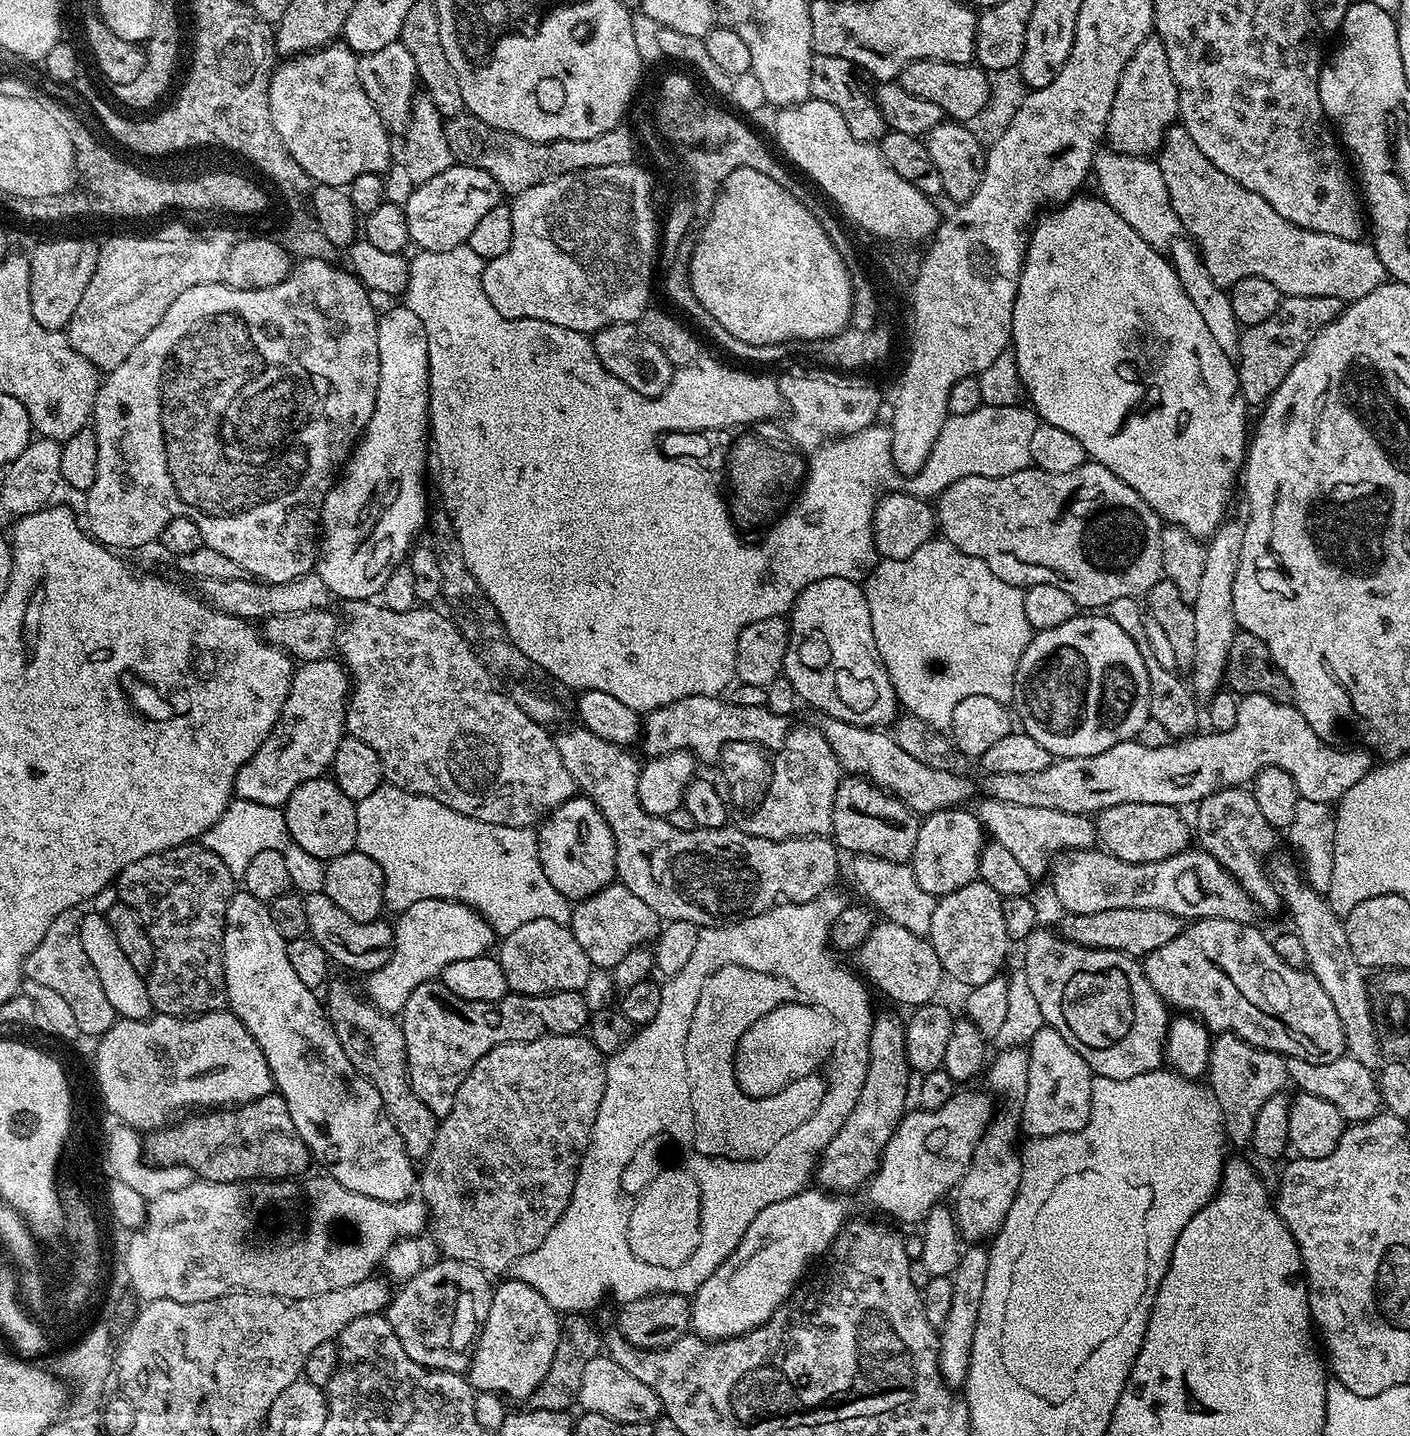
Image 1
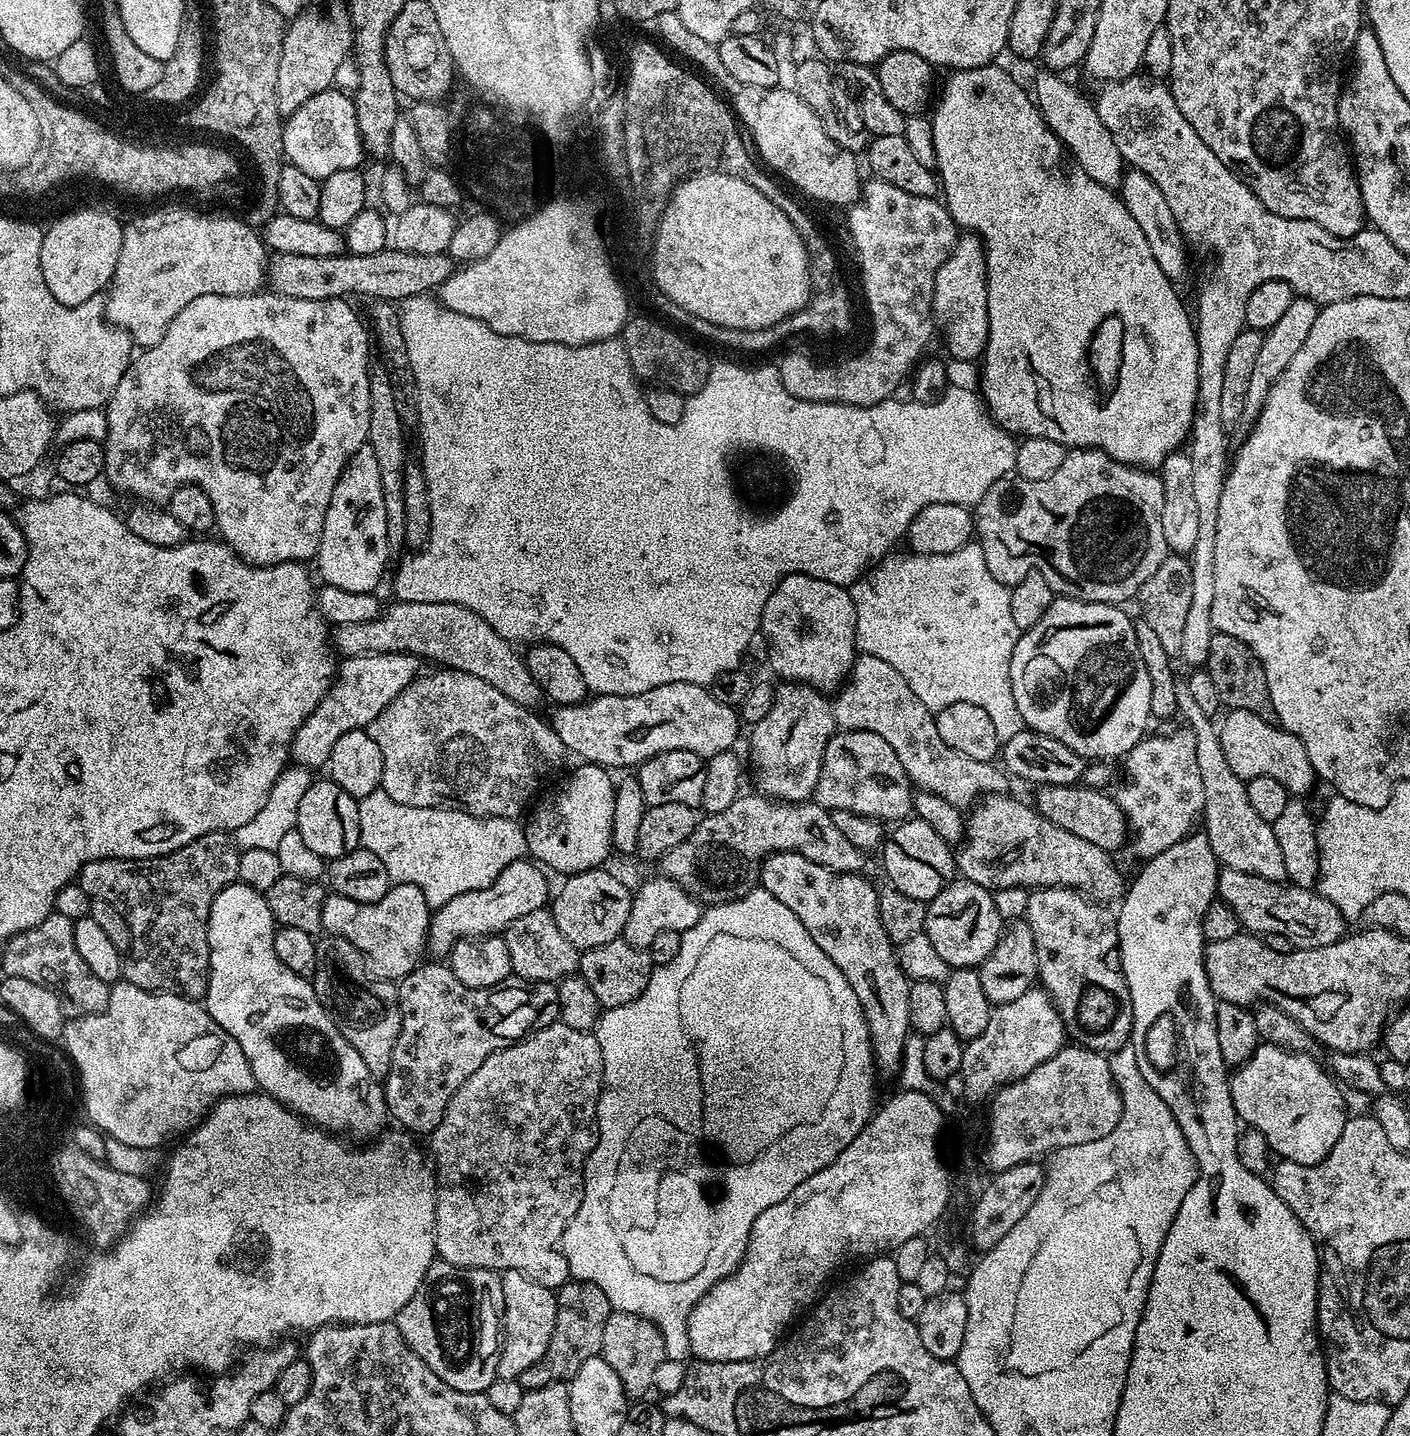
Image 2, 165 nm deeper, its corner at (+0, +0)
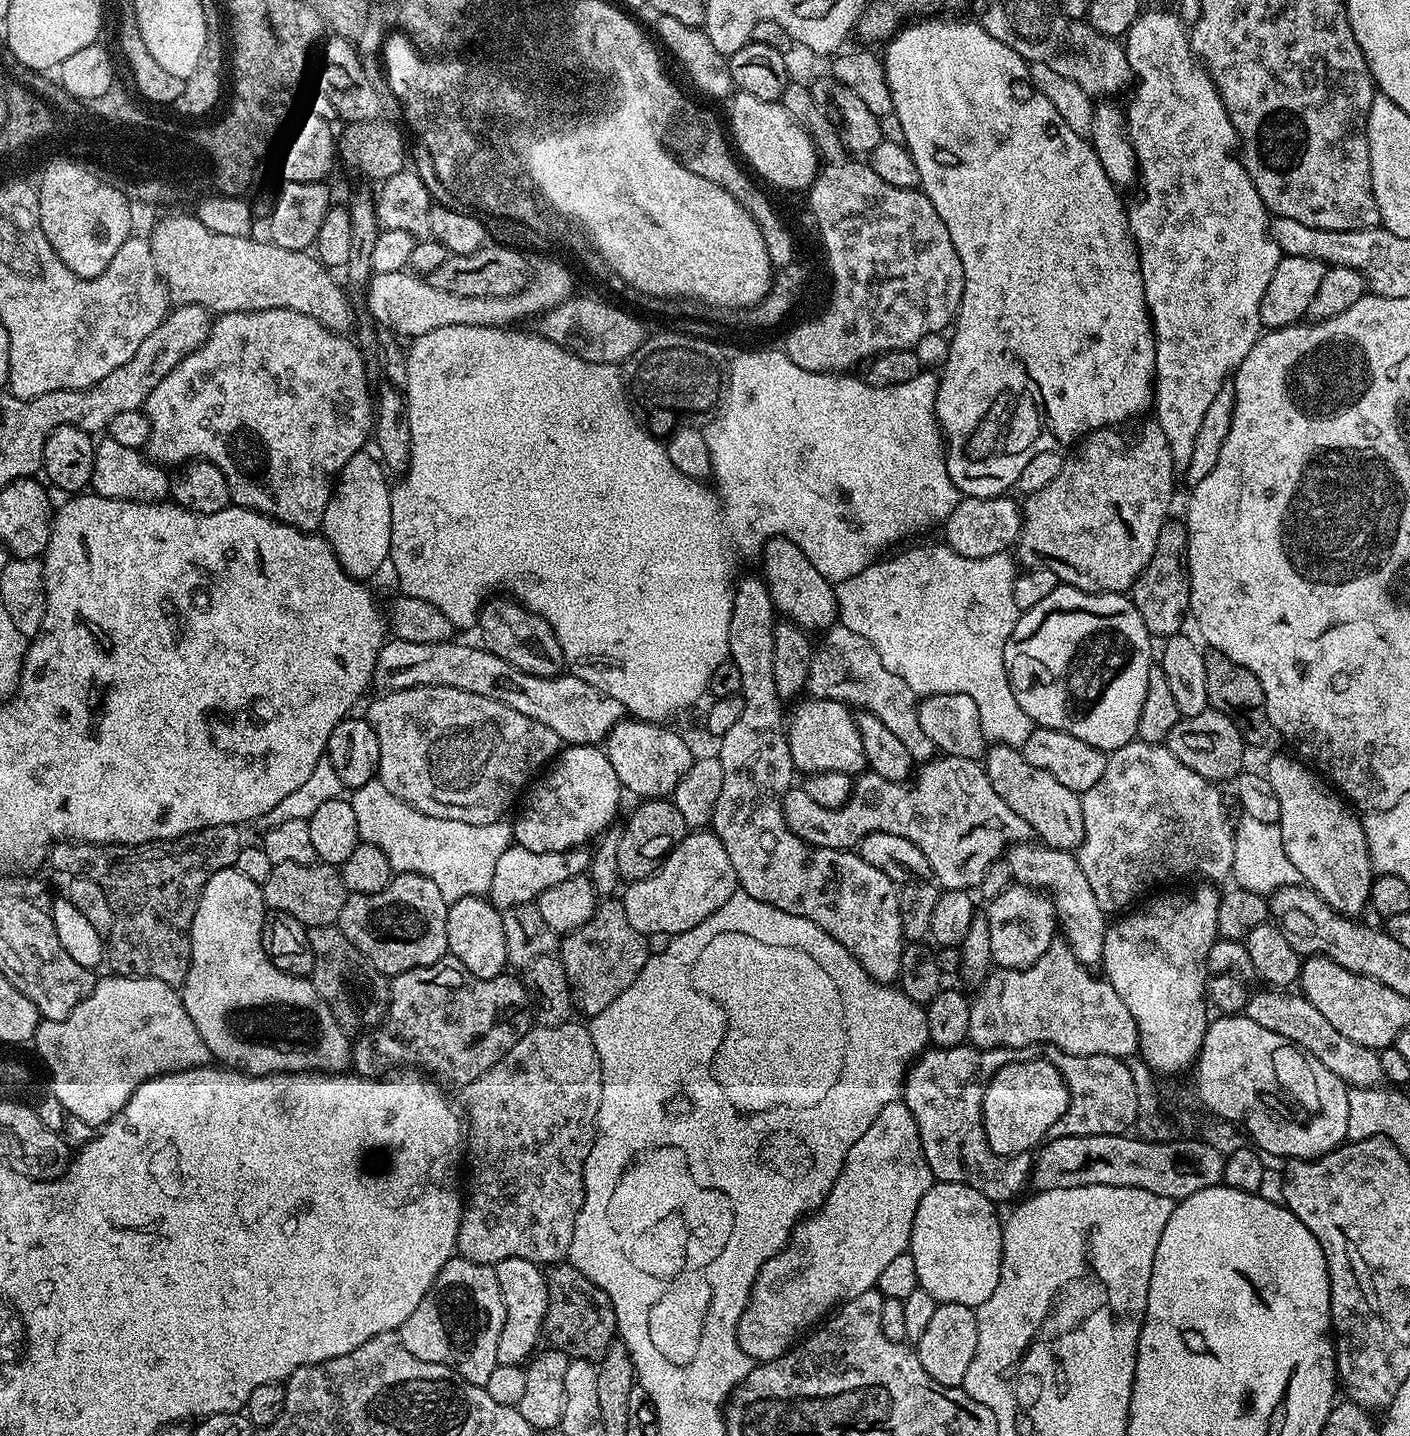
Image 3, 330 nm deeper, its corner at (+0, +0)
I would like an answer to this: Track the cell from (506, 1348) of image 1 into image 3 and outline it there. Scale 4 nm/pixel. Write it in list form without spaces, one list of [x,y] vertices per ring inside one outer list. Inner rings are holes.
[[[506,1258],[494,1267],[506,1306],[506,1322],[498,1338],[496,1363],[523,1365],[537,1351],[536,1343],[539,1345],[542,1340],[548,1305],[548,1282],[541,1265],[526,1262],[526,1258]]]

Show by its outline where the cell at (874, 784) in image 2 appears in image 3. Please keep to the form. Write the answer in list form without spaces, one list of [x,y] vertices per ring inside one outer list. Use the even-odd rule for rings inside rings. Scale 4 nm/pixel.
[[[808,696],[799,699],[793,709],[790,708],[787,718],[785,732],[790,746],[793,769],[800,774],[812,775],[824,772],[844,772],[851,776],[859,775],[865,771],[865,751],[862,747],[861,734],[858,732],[855,715],[853,711],[838,700],[818,699]]]

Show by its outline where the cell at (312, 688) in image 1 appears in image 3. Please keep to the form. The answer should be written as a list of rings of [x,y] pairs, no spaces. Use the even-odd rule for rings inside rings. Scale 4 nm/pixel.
[[[395,638],[389,639],[378,654],[378,662],[376,669],[372,675],[375,687],[380,687],[380,690],[397,692],[398,690],[406,690],[407,688],[417,688],[418,686],[450,686],[458,690],[466,690],[470,694],[482,694],[482,698],[494,698],[494,702],[502,702],[502,706],[506,706],[510,710],[518,710],[518,714],[526,714],[526,718],[534,718],[534,722],[538,722],[542,726],[550,726],[550,730],[554,730],[554,734],[558,734],[558,738],[568,746],[574,744],[590,744],[600,746],[605,743],[605,740],[610,735],[612,727],[620,720],[625,719],[626,713],[624,707],[615,698],[610,698],[609,694],[602,694],[601,690],[590,686],[589,682],[582,682],[582,678],[571,674],[561,674],[555,677],[535,677],[534,674],[524,673],[518,666],[512,666],[510,662],[506,662],[504,658],[500,658],[496,654],[489,652],[486,647],[478,646],[475,648],[472,644],[456,644],[455,639],[447,640],[446,642],[438,642],[437,644],[423,644],[422,642],[402,642]]]

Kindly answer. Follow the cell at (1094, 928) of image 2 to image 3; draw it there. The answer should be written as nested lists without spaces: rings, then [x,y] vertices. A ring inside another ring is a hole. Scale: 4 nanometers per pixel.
[[[1025,842],[1009,847],[1006,859],[1013,870],[1013,881],[1025,884],[1028,888],[1047,890],[1056,907],[1056,919],[1063,939],[1070,945],[1072,952],[1089,966],[1096,966],[1104,958],[1104,933],[1106,914],[1090,890],[1090,881],[1082,874],[1079,859],[1071,851],[1063,848],[1049,848],[1043,842]]]

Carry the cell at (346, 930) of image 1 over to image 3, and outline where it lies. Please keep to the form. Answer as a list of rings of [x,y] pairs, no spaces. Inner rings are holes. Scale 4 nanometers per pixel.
[[[402,872],[393,875],[392,881],[378,894],[349,895],[348,901],[342,906],[342,914],[338,927],[350,942],[376,967],[389,978],[402,974],[406,970],[414,970],[422,966],[430,966],[434,962],[445,959],[449,955],[446,942],[446,918],[449,904],[442,898],[438,886],[430,882],[430,878],[419,876],[413,872]]]

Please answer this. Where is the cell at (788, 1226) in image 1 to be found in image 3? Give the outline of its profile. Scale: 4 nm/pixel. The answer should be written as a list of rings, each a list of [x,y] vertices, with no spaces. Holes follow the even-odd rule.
[[[903,1102],[886,1106],[886,1110],[870,1122],[866,1134],[850,1146],[850,1154],[846,1154],[846,1162],[823,1204],[797,1223],[787,1248],[761,1266],[752,1287],[748,1309],[740,1315],[736,1331],[738,1346],[753,1362],[778,1358],[797,1343],[801,1333],[819,1325],[845,1300],[853,1300],[858,1298],[858,1294],[873,1291],[882,1269],[893,1258],[898,1258],[898,1254],[909,1251],[908,1243],[912,1237],[914,1214],[918,1214],[918,1202],[922,1202],[926,1190],[930,1190],[933,1183],[932,1171],[922,1154],[914,1114],[910,1114]]]

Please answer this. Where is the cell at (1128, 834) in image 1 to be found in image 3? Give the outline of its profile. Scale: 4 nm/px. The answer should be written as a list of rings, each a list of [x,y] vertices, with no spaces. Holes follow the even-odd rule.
[[[992,744],[983,757],[984,773],[990,778],[990,786],[994,786],[994,794],[1031,826],[1033,833],[1049,848],[1065,850],[1079,849],[1084,840],[1084,823],[1082,822],[1082,806],[1080,796],[1070,791],[1054,774],[1046,774],[1046,770],[1038,770],[1038,766],[1030,766],[1024,760],[1023,751],[1005,744]]]

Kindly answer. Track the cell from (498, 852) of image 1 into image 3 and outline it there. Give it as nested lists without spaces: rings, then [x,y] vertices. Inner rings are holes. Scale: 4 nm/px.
[[[378,778],[366,782],[365,786],[353,789],[350,799],[361,841],[378,846],[389,859],[393,873],[413,872],[430,878],[430,882],[438,886],[442,898],[448,904],[458,902],[467,896],[484,896],[491,893],[494,866],[498,866],[498,858],[502,858],[502,854],[506,854],[506,850],[514,843],[512,824],[507,819],[495,820],[489,824],[471,824],[427,816],[414,810],[408,803],[394,798]]]

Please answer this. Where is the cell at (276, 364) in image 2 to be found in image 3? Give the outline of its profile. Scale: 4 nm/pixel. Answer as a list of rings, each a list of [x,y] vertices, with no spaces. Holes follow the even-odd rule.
[[[258,310],[257,312],[226,312],[217,315],[212,322],[212,329],[202,346],[198,346],[154,390],[148,395],[148,401],[142,411],[150,422],[149,440],[146,445],[146,455],[149,460],[161,465],[179,466],[185,460],[209,460],[226,474],[226,482],[230,486],[232,504],[237,508],[249,508],[261,512],[263,516],[271,516],[281,524],[289,524],[301,532],[316,532],[324,523],[326,506],[332,497],[334,481],[340,471],[369,443],[374,419],[374,396],[368,393],[368,372],[364,369],[364,356],[353,341],[348,341],[347,335],[331,332],[322,326],[313,316],[298,314],[298,310]]]

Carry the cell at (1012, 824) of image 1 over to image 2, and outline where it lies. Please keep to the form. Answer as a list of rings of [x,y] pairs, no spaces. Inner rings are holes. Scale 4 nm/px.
[[[857,655],[852,671],[842,687],[831,697],[832,713],[837,729],[846,731],[873,731],[890,744],[898,756],[911,783],[919,791],[946,798],[957,806],[972,806],[985,794],[1004,794],[1009,791],[1009,777],[993,761],[977,762],[950,750],[942,738],[938,738],[938,726],[932,709],[918,702],[918,694],[906,686],[906,678],[882,662],[882,658]]]

